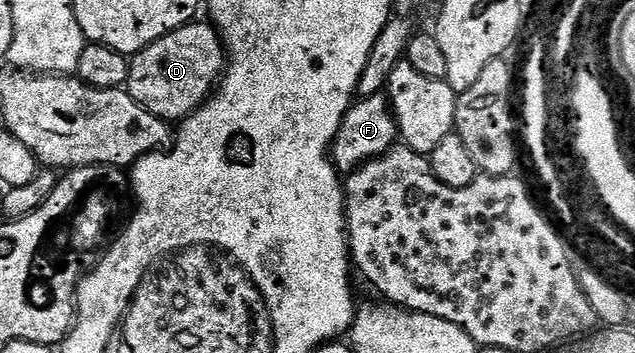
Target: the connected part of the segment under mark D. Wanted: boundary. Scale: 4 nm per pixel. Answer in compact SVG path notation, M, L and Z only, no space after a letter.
M199 23L181 26L130 57L125 91L157 118L182 122L191 116L207 102L225 71L225 53L219 33L210 23Z

